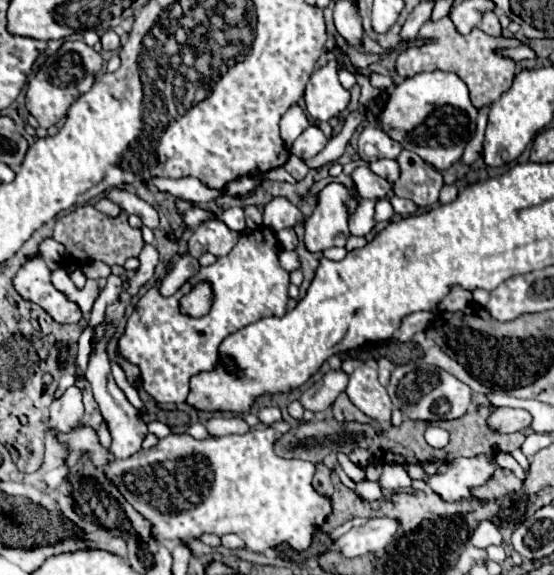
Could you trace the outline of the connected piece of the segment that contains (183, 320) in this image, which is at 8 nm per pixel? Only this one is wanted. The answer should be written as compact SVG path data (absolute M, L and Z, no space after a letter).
M258 227L248 235L242 235L230 255L220 257L210 267L200 267L198 273L184 283L184 287L190 287L202 279L208 279L212 283L212 307L210 313L200 319L182 315L176 309L176 301L182 297L184 287L168 297L168 301L164 301L156 289L150 289L136 303L134 313L126 323L126 333L118 341L118 351L130 363L136 363L140 367L144 389L156 399L156 403L184 403L190 377L202 371L212 371L218 365L222 365L232 375L240 373L236 363L226 361L218 349L228 335L244 329L248 323L260 321L264 317L282 317L286 313L286 303L290 299L290 275L280 267L278 257L280 241L276 239L274 231L270 227Z

